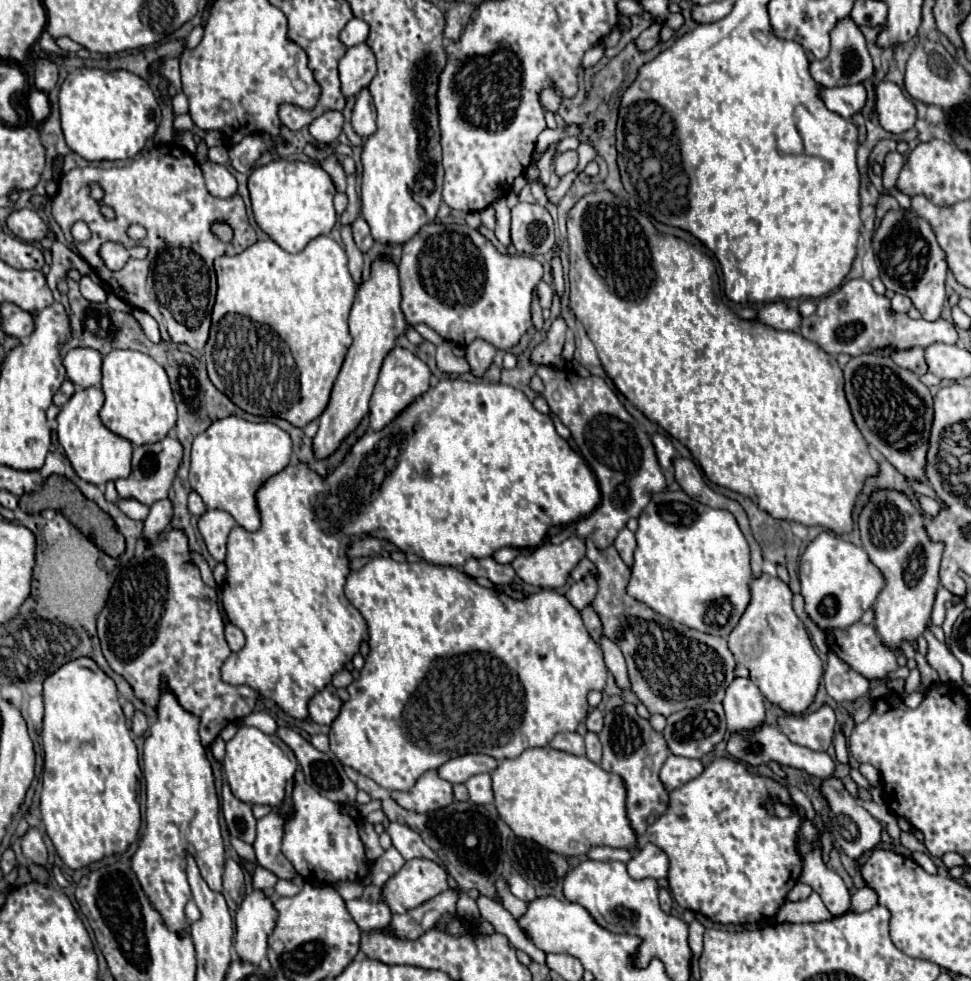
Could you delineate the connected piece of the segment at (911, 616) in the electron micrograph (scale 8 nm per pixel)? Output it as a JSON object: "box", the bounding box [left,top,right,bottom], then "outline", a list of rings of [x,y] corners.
{"box":[858,490,944,656],"outline":[[[894,490],[874,492],[860,514],[858,526],[868,558],[886,582],[874,604],[876,632],[884,646],[902,656],[902,642],[906,640],[914,644],[930,622],[934,594],[940,584],[938,568],[944,546],[928,538],[922,516],[916,512],[914,504],[904,494]]]}

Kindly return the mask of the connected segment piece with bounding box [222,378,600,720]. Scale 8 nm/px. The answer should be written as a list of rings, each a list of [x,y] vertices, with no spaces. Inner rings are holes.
[[[444,378],[436,382],[424,396],[420,396],[414,404],[410,404],[398,418],[394,418],[386,428],[380,432],[368,430],[358,442],[352,446],[352,450],[344,456],[340,466],[326,474],[324,478],[314,472],[306,462],[296,462],[288,464],[282,472],[270,476],[260,490],[256,492],[256,502],[260,510],[260,530],[248,532],[244,528],[234,528],[228,536],[228,558],[226,562],[226,580],[222,586],[222,606],[226,612],[226,618],[238,626],[244,636],[246,644],[240,652],[234,652],[224,664],[222,664],[222,680],[232,684],[232,686],[250,686],[254,688],[260,696],[274,700],[288,716],[296,720],[308,718],[308,700],[320,690],[324,690],[330,682],[332,676],[340,670],[344,670],[344,664],[352,660],[354,654],[358,654],[360,644],[368,640],[368,624],[364,616],[346,600],[344,596],[344,584],[350,574],[348,564],[348,546],[356,542],[356,534],[372,534],[376,538],[388,540],[394,546],[398,546],[406,554],[416,554],[432,564],[442,564],[442,566],[462,566],[466,558],[486,558],[492,556],[496,550],[512,546],[512,548],[536,548],[542,544],[546,530],[552,524],[570,524],[574,520],[580,520],[588,516],[600,502],[600,490],[598,490],[598,480],[594,472],[588,468],[586,460],[578,456],[570,444],[558,436],[554,422],[550,416],[540,414],[532,402],[518,390],[506,384],[484,384],[484,382],[462,382],[458,378]],[[370,514],[370,526],[366,530],[358,524],[358,516]]]

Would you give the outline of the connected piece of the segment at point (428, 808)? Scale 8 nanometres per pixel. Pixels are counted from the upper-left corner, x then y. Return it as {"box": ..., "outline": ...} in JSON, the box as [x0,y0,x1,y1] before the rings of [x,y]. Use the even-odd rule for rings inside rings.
{"box":[392,770,452,814],"outline":[[[436,770],[420,776],[416,786],[406,792],[392,792],[392,798],[406,810],[424,814],[452,804],[452,784],[442,780]]]}

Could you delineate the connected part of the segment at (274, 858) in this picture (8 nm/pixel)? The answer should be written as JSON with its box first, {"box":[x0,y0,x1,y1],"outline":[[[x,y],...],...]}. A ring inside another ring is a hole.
{"box":[254,808,298,880],"outline":[[[272,808],[272,812],[258,820],[258,836],[254,842],[258,864],[278,878],[294,880],[298,872],[288,864],[284,854],[280,852],[280,842],[284,834],[284,816],[280,814],[280,808]]]}

